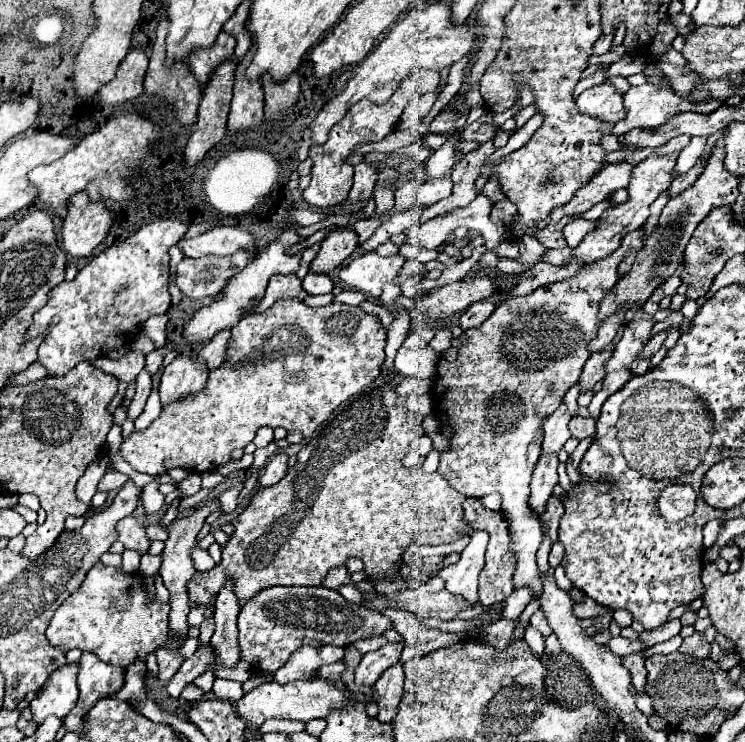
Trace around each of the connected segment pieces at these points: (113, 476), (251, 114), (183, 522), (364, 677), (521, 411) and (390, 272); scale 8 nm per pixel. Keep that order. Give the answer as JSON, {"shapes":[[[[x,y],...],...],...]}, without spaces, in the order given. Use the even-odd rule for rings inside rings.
{"shapes":[[[[108,472],[108,474],[102,476],[102,480],[100,480],[100,484],[98,484],[98,490],[102,490],[102,492],[120,490],[126,480],[128,480],[128,478],[126,478],[124,474],[120,474],[120,472]]],[[[254,46],[246,52],[246,56],[240,60],[236,68],[236,82],[234,82],[234,98],[232,98],[232,110],[228,118],[228,130],[242,130],[242,128],[254,128],[260,126],[264,120],[264,92],[262,92],[262,82],[258,80],[248,80],[246,78],[246,68],[252,62],[254,56]]],[[[214,498],[214,500],[210,500],[208,504],[204,504],[204,506],[198,506],[192,514],[188,514],[188,516],[184,516],[184,518],[178,518],[170,528],[166,528],[168,530],[168,540],[166,540],[166,548],[164,548],[164,552],[162,552],[162,558],[164,558],[164,562],[162,562],[162,568],[160,568],[160,576],[162,576],[162,580],[164,580],[164,586],[170,590],[170,606],[172,606],[172,610],[170,610],[170,628],[172,628],[172,632],[176,634],[176,636],[180,636],[180,638],[188,638],[188,624],[186,624],[186,616],[188,616],[188,612],[190,612],[190,604],[188,604],[188,590],[186,590],[186,584],[190,582],[190,578],[194,576],[194,564],[192,564],[192,560],[190,560],[190,548],[196,544],[196,536],[198,536],[198,532],[200,532],[200,528],[204,526],[204,520],[212,514],[212,512],[220,512],[222,510],[222,506],[220,506],[220,500],[218,498]]],[[[388,642],[386,646],[382,646],[380,650],[376,652],[368,652],[364,654],[360,666],[356,668],[356,684],[358,686],[374,686],[380,678],[380,674],[384,670],[388,670],[390,666],[398,664],[400,656],[398,656],[398,644],[392,644]]],[[[644,228],[628,232],[622,244],[608,258],[588,264],[576,276],[542,286],[526,296],[516,296],[504,300],[494,314],[478,328],[466,330],[462,338],[454,338],[452,346],[440,356],[438,374],[434,378],[432,394],[440,398],[440,420],[442,434],[450,440],[450,450],[442,452],[438,472],[464,496],[482,498],[490,492],[500,492],[502,514],[508,516],[508,534],[512,538],[512,554],[516,558],[514,588],[528,586],[532,598],[540,600],[540,578],[536,568],[536,552],[542,542],[542,526],[538,514],[528,506],[530,476],[540,458],[540,442],[544,438],[544,420],[560,406],[568,388],[580,380],[580,372],[590,358],[588,342],[596,338],[598,332],[598,304],[618,282],[616,268],[630,254],[644,246]],[[454,416],[454,430],[448,420]]],[[[368,252],[352,260],[348,266],[344,266],[338,272],[338,278],[346,288],[358,290],[366,296],[380,298],[382,286],[396,278],[402,264],[404,264],[402,256],[382,258],[376,252]]]]}

